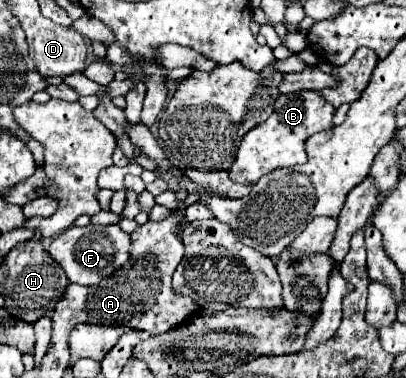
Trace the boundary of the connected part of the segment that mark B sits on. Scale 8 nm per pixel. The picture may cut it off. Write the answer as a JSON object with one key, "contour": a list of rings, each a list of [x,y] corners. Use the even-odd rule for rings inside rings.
{"contour":[[[295,91],[287,95],[279,95],[273,105],[273,115],[263,121],[261,125],[253,127],[241,141],[237,159],[229,169],[229,177],[235,183],[253,185],[259,181],[261,175],[267,175],[279,167],[293,167],[307,161],[305,155],[305,141],[319,131],[331,129],[335,107],[327,103],[317,91]]]}

